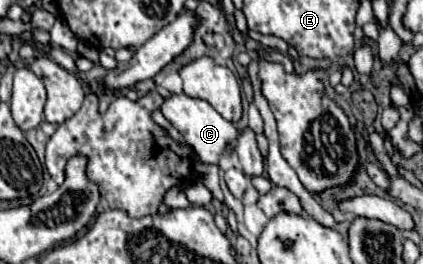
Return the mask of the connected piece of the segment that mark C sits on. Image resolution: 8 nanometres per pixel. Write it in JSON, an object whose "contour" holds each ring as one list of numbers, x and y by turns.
{"contour":[[183,92,181,94,171,94,169,98,165,98,165,102,161,104,159,110,183,134,183,138,195,150,195,154,199,156,201,162,217,164,221,154,227,152,229,148,233,148,233,144,237,140,235,126,229,120,225,120,207,100,191,98,187,94,183,94]]}

